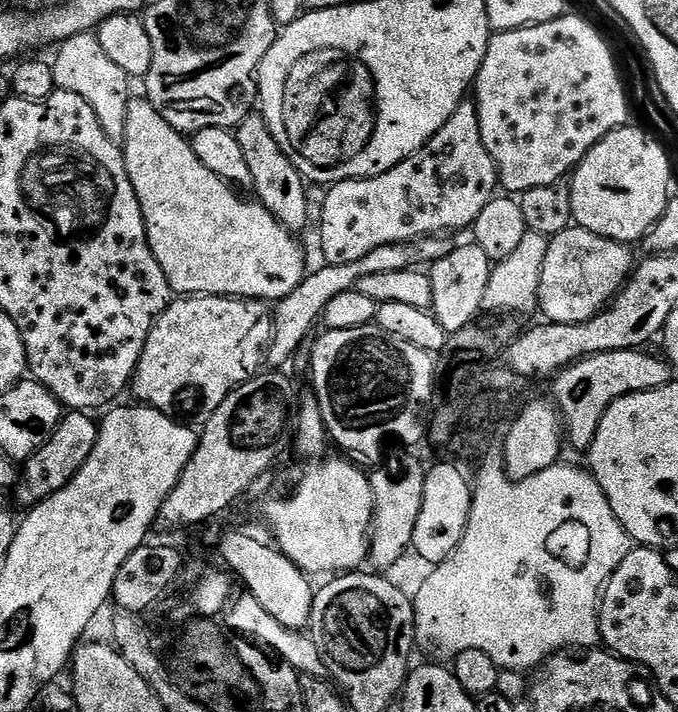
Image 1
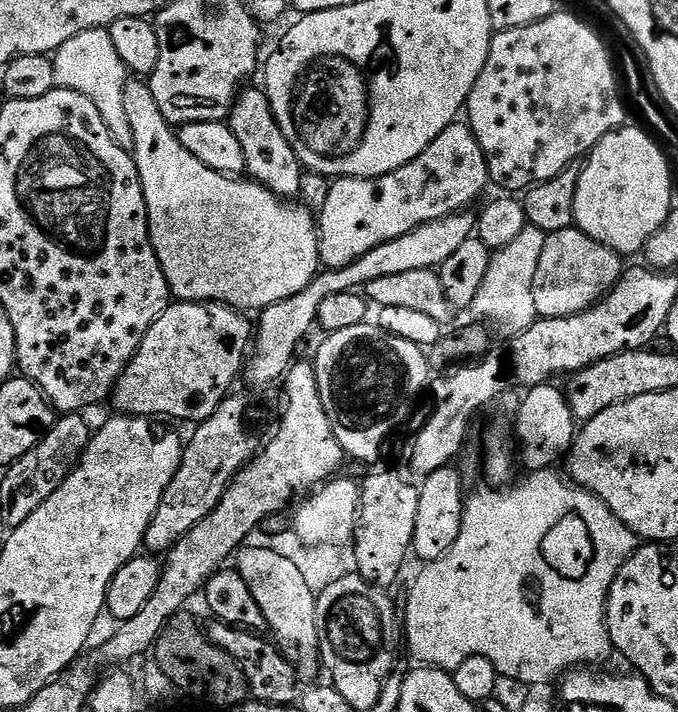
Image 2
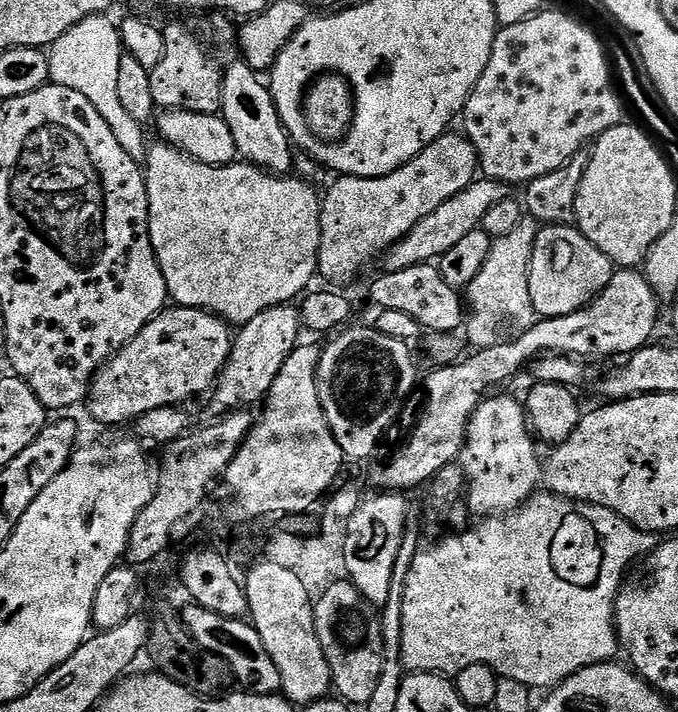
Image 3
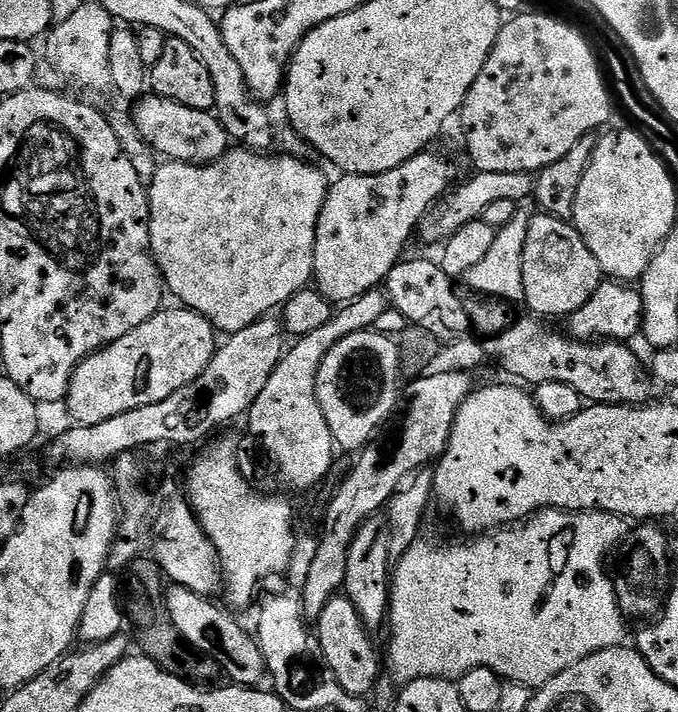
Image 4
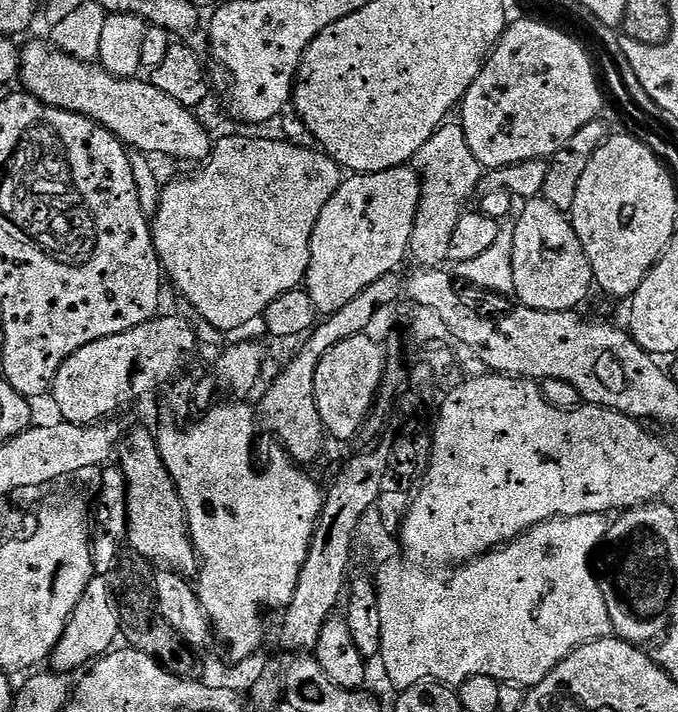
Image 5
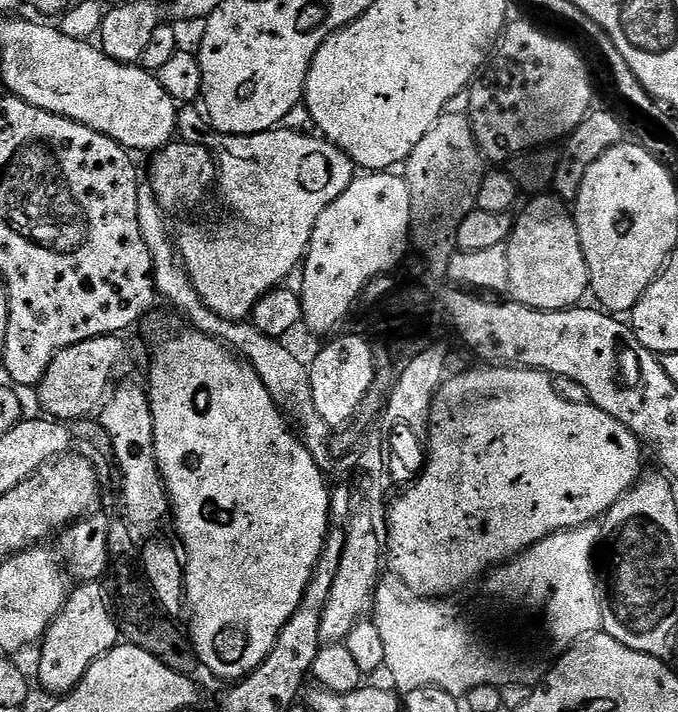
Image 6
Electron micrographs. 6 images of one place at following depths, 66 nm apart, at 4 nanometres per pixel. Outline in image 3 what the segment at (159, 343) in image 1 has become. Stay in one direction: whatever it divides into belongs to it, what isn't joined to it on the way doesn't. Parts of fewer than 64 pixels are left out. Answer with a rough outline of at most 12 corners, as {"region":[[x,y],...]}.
{"region":[[165,307],[92,377],[100,424],[207,393],[233,329]]}

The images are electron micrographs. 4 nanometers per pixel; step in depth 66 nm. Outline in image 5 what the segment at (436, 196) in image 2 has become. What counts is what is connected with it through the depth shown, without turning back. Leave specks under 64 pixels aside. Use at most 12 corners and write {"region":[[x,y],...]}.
{"region":[[415,168],[352,174],[322,206],[306,290],[333,316],[409,255]]}

